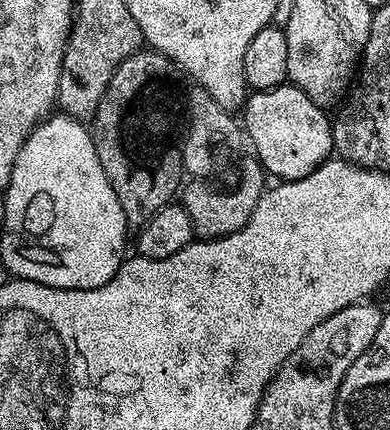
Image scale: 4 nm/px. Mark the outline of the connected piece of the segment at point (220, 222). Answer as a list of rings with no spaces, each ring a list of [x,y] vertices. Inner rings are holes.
[[[248,156],[241,162],[241,179],[237,182],[234,190],[212,190],[201,180],[190,181],[190,186],[186,185],[180,191],[179,201],[185,207],[187,216],[191,216],[193,233],[198,239],[222,238],[231,232],[241,230],[247,220],[251,220],[251,212],[255,212],[255,204],[259,204],[261,195],[267,189],[267,171],[262,166],[260,160],[255,156]]]

